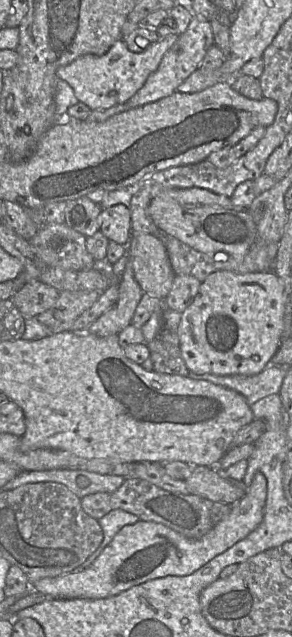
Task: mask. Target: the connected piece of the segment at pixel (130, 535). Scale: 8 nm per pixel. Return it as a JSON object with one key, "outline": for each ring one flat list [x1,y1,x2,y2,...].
{"outline":[[257,472,244,496,231,504,227,517,199,538,187,538,163,524,138,520,122,527,88,567,58,577,42,578,33,583,33,589,53,599,103,599,152,579,190,575,260,525,264,516,266,483,265,476]]}

